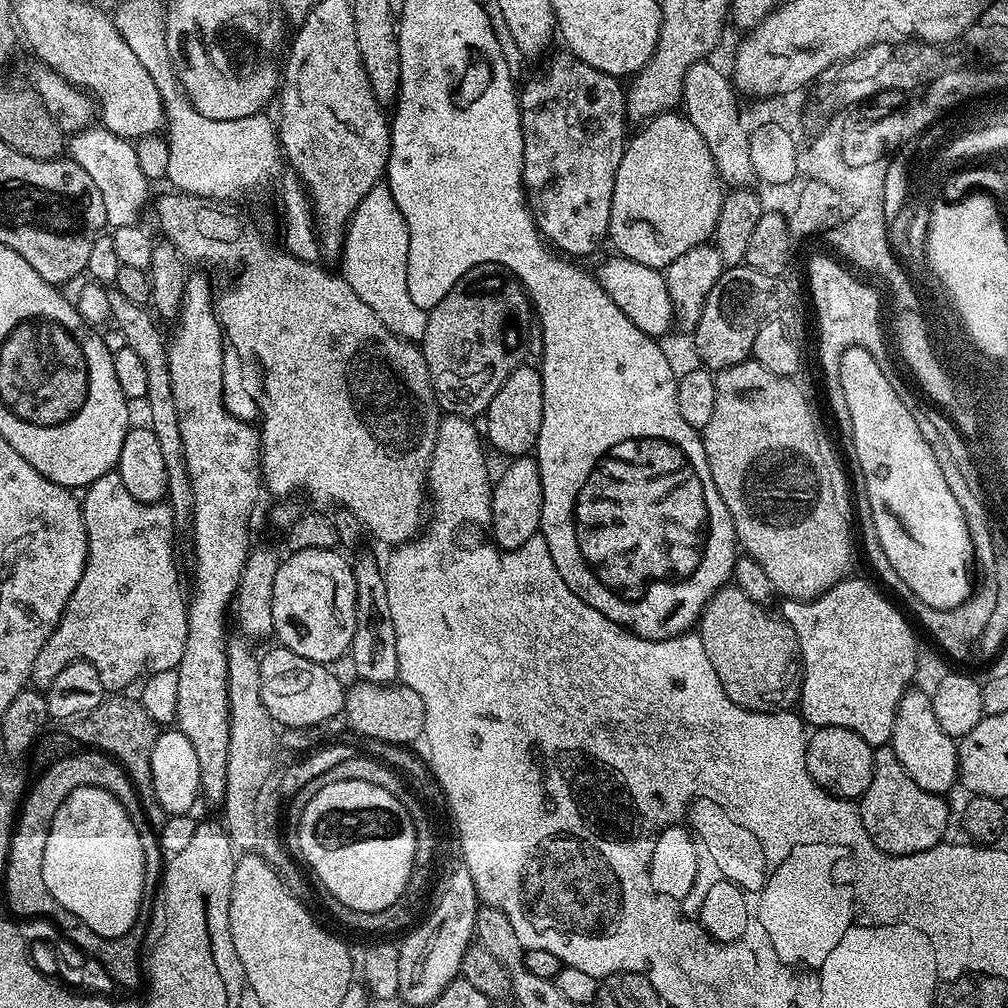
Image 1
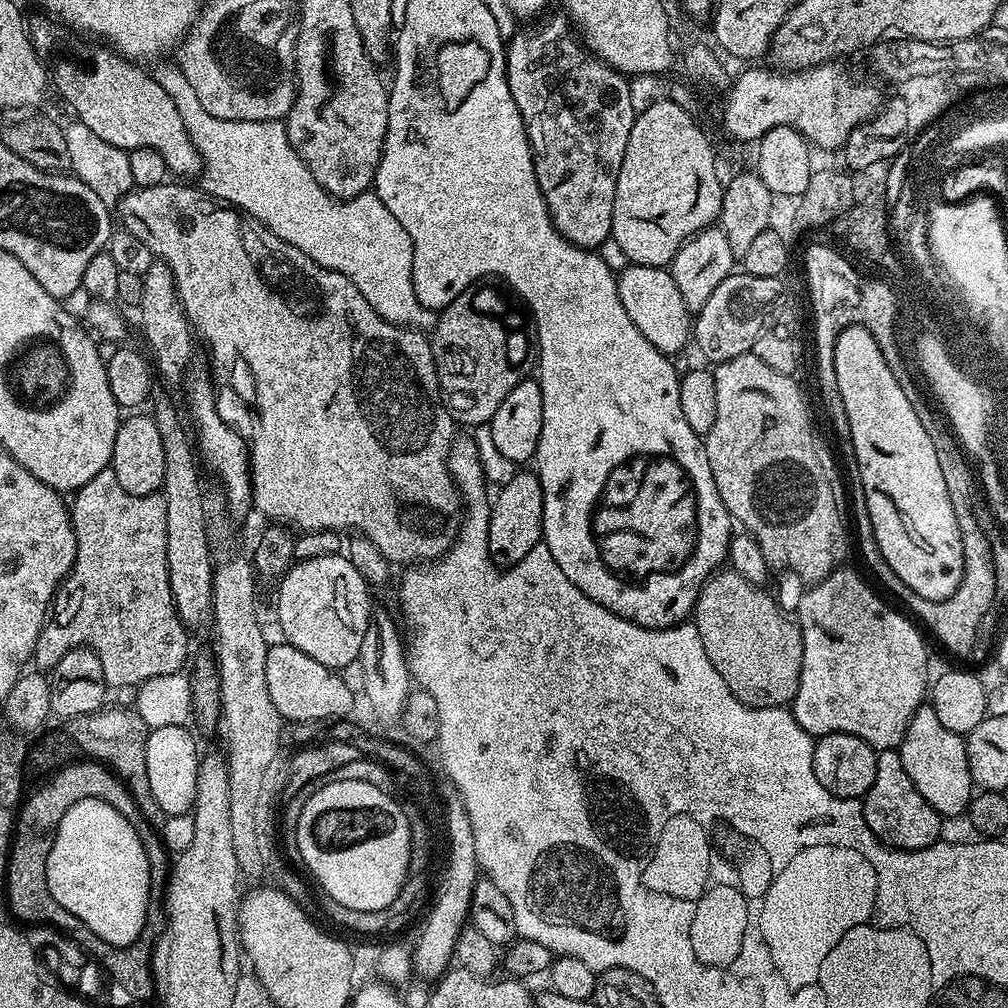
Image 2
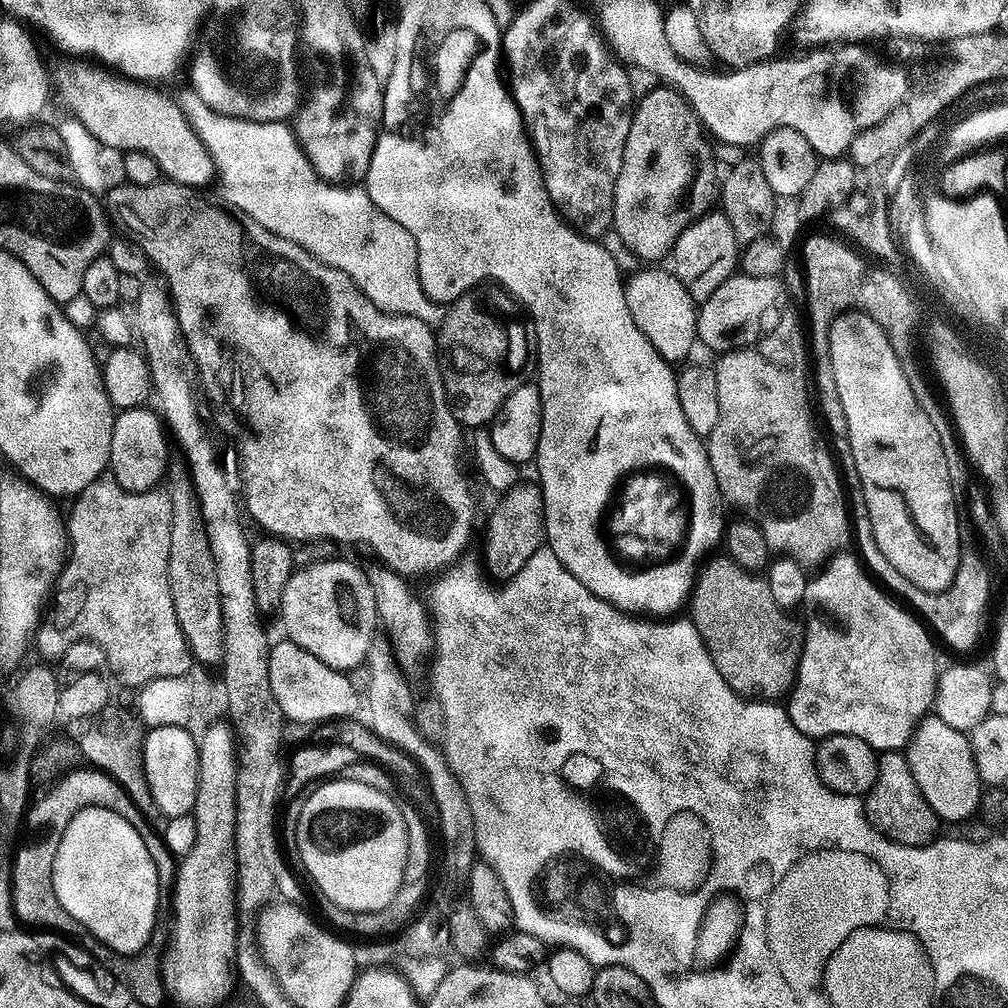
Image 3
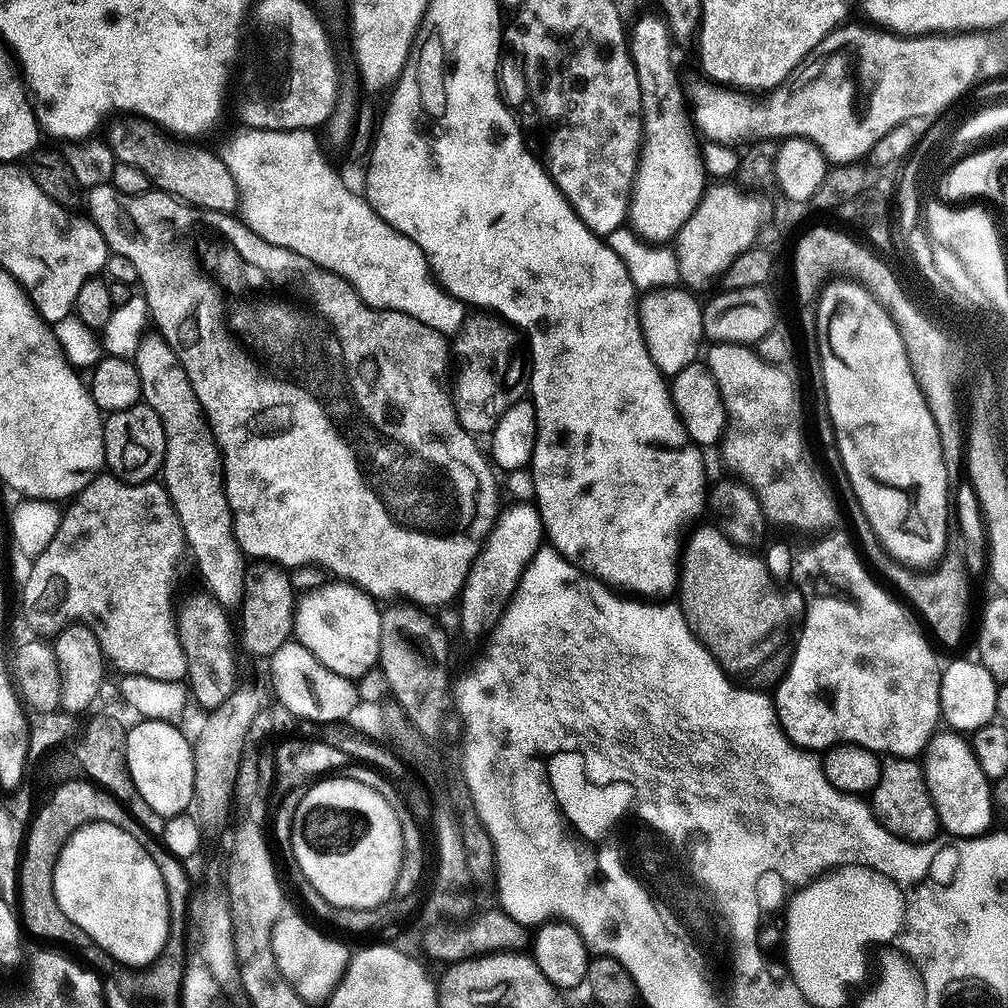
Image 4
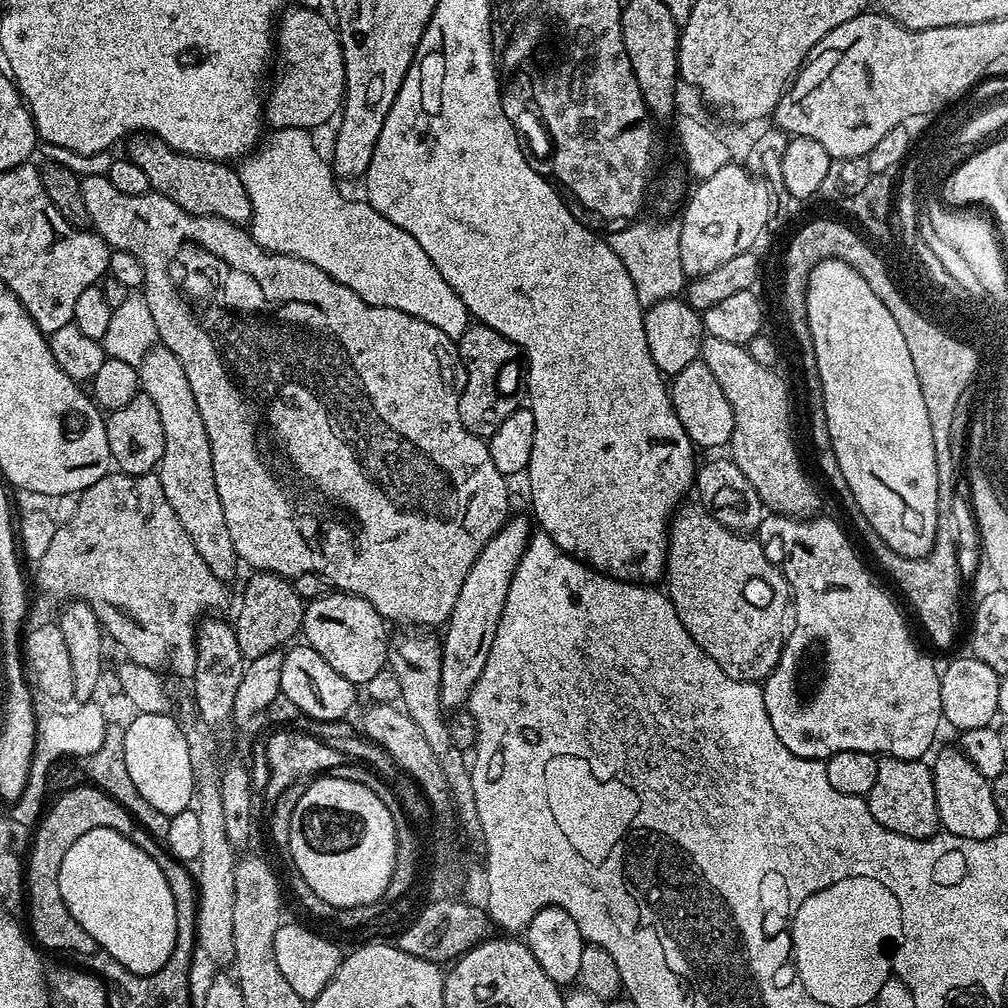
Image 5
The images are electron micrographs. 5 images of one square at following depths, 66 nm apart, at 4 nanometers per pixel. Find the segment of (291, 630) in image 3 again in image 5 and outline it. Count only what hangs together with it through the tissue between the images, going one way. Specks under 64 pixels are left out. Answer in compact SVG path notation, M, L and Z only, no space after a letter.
M339 590L329 591L329 596L320 596L317 600L308 600L304 610L302 636L306 643L318 650L342 678L351 684L363 686L374 678L374 674L385 671L388 663L388 634L383 616L360 596Z

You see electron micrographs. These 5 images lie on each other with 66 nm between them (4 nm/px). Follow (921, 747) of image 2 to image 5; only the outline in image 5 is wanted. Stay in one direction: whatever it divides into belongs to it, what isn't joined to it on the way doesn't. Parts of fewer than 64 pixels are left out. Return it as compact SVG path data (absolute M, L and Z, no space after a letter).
M952 748L946 749L945 752L937 751L936 761L931 761L930 764L943 831L949 836L990 840L1002 827L1000 815L994 806L992 785L985 776L978 774L976 767L965 758L963 752Z

